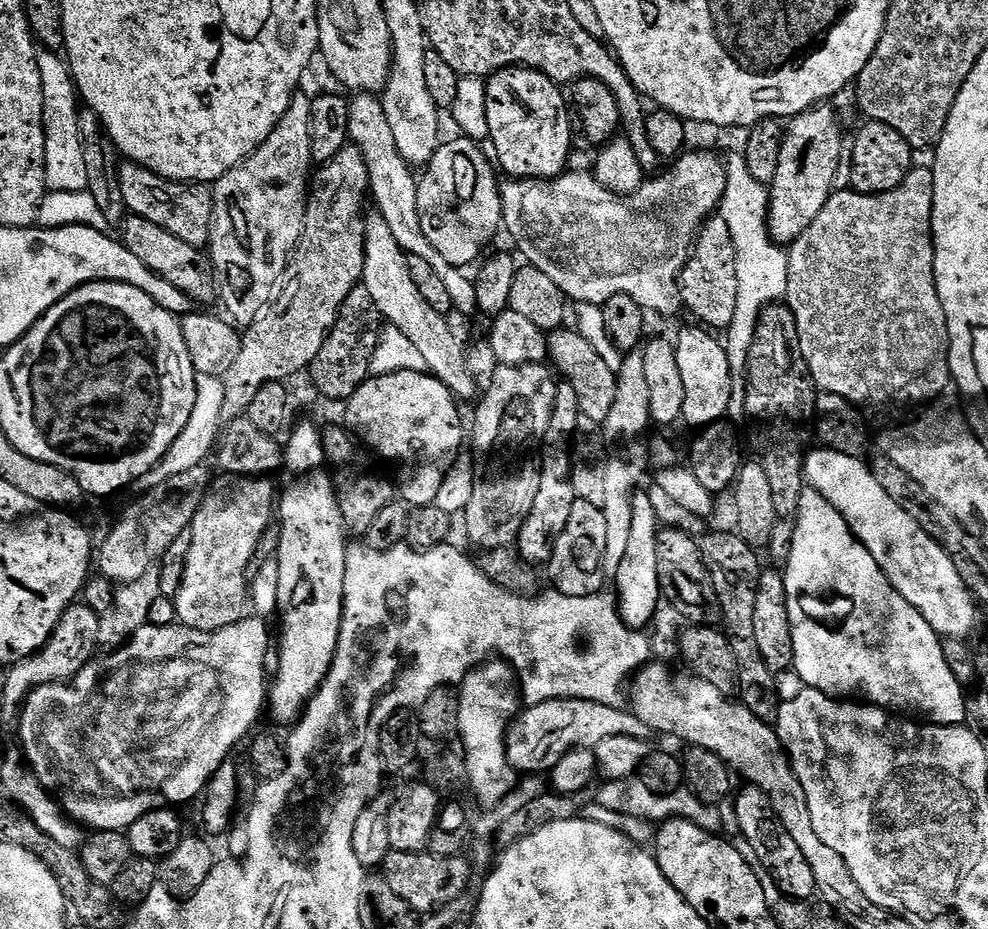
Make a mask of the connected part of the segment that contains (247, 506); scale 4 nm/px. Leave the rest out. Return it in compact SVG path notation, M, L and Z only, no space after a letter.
M228 478L225 481L221 488L216 486L209 491L198 514L192 519L190 554L186 558L182 586L174 598L177 621L183 627L203 632L217 632L245 619L246 605L250 600L250 584L246 580L245 569L254 555L254 550L257 549L258 540L266 534L273 523L274 505L278 500L278 492L277 489L272 489L271 479Z

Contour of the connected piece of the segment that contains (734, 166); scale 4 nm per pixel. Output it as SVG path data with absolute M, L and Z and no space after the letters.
M742 154L727 157L726 167L726 190L720 199L718 214L726 218L726 226L730 226L738 266L738 307L734 309L734 322L726 329L726 347L730 366L740 370L748 363L748 351L754 342L762 310L788 295L788 253L768 233L769 185L758 182L758 178L750 174L750 166Z

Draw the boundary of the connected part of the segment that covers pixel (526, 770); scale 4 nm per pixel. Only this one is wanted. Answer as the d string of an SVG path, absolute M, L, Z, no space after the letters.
M551 700L525 707L508 728L506 758L518 774L548 774L575 748L596 749L606 738L648 740L650 729L627 707L606 706L589 700Z

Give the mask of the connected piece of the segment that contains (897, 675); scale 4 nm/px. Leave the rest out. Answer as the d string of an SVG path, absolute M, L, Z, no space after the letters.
M805 487L802 494L794 530L794 546L790 550L790 558L783 573L786 582L786 602L790 610L790 626L794 634L794 672L800 675L801 685L824 692L827 696L863 698L877 708L883 708L893 714L907 714L924 722L949 726L964 724L966 688L958 682L958 678L954 678L954 674L950 674L950 666L946 666L946 658L942 654L941 637L936 635L930 622L926 622L926 618L922 618L922 614L918 614L918 610L914 610L914 606L910 606L910 602L906 602L906 598L902 598L902 594L894 590L894 586L888 581L878 562L874 562L874 554L870 554L870 550L866 550L866 546L862 546L862 542L856 539L846 518L842 518L842 514L838 514L838 510L834 510L834 506L830 506L830 502L826 502L826 498L822 498L822 494L818 494L813 488Z

